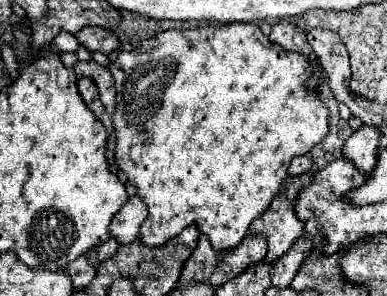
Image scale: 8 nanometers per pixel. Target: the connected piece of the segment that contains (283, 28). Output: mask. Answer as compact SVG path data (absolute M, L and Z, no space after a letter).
M277 23L273 25L273 31L269 35L269 39L289 51L299 51L309 55L313 61L317 61L311 45L307 43L307 37L303 31L299 31L299 27L295 27L293 23Z

